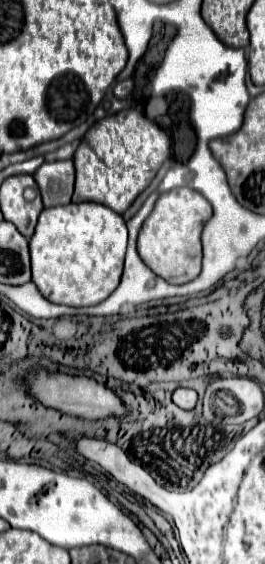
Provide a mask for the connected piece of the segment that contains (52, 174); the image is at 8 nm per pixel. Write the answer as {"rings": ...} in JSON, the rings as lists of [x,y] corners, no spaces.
{"rings":[[[71,159],[43,163],[35,171],[33,177],[35,177],[37,185],[39,185],[45,207],[65,205],[65,203],[71,201],[73,181],[75,181],[75,169],[73,169]]]}

